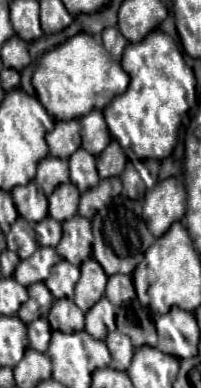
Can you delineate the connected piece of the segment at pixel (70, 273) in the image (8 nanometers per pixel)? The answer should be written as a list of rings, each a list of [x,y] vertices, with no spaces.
[[[60,260],[54,266],[54,270],[50,272],[50,278],[46,280],[46,286],[50,288],[54,298],[72,298],[78,278],[80,278],[78,266],[70,266],[70,262]]]

